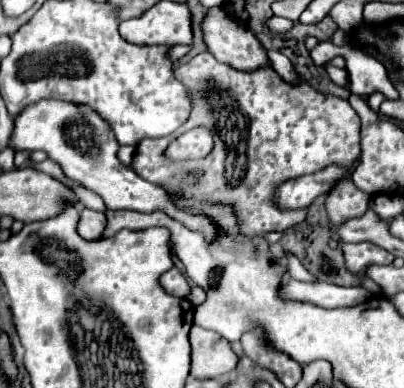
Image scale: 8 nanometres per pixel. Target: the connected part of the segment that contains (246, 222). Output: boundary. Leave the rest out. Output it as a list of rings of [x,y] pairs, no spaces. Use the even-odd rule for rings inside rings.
[[[197,54],[191,62],[177,66],[177,68],[175,68],[175,74],[177,74],[177,78],[179,78],[183,84],[187,84],[187,86],[191,88],[193,98],[195,98],[191,118],[183,124],[183,130],[189,130],[189,128],[195,128],[195,126],[201,126],[201,124],[211,126],[213,136],[215,136],[215,148],[211,150],[209,156],[205,156],[205,158],[201,158],[201,160],[173,162],[173,160],[169,160],[169,158],[165,156],[167,146],[173,142],[173,134],[167,136],[167,138],[155,138],[155,140],[153,140],[153,138],[145,138],[145,140],[139,142],[139,146],[137,146],[137,150],[135,150],[135,156],[133,156],[133,162],[131,162],[131,170],[137,172],[143,180],[149,180],[149,182],[153,182],[153,184],[161,184],[161,186],[167,188],[167,190],[181,190],[185,196],[193,196],[193,198],[203,198],[203,200],[223,202],[223,204],[235,206],[237,216],[239,216],[239,220],[241,220],[241,230],[245,232],[245,236],[261,236],[261,234],[267,234],[267,232],[285,232],[285,230],[289,230],[289,228],[301,224],[301,222],[307,218],[307,210],[281,210],[281,208],[275,204],[275,196],[273,196],[275,188],[281,186],[281,182],[287,182],[287,180],[293,180],[293,178],[299,178],[299,176],[305,176],[305,174],[313,174],[313,172],[317,172],[317,170],[321,170],[321,168],[325,168],[325,166],[329,166],[329,164],[341,164],[341,166],[349,166],[349,168],[351,168],[353,162],[355,162],[355,158],[357,158],[359,152],[361,152],[361,150],[359,150],[359,118],[357,118],[357,112],[349,106],[347,100],[341,100],[341,98],[335,98],[335,96],[323,96],[323,94],[319,94],[317,90],[313,90],[307,82],[301,82],[299,86],[291,86],[291,84],[283,82],[283,78],[279,78],[279,74],[273,70],[273,66],[269,66],[269,68],[259,68],[257,72],[239,72],[239,70],[233,70],[231,66],[225,66],[225,64],[217,62],[211,54]],[[191,170],[203,170],[203,176],[201,176],[199,182],[195,182],[195,184],[187,184],[187,182],[185,182],[185,174],[191,172]]]

